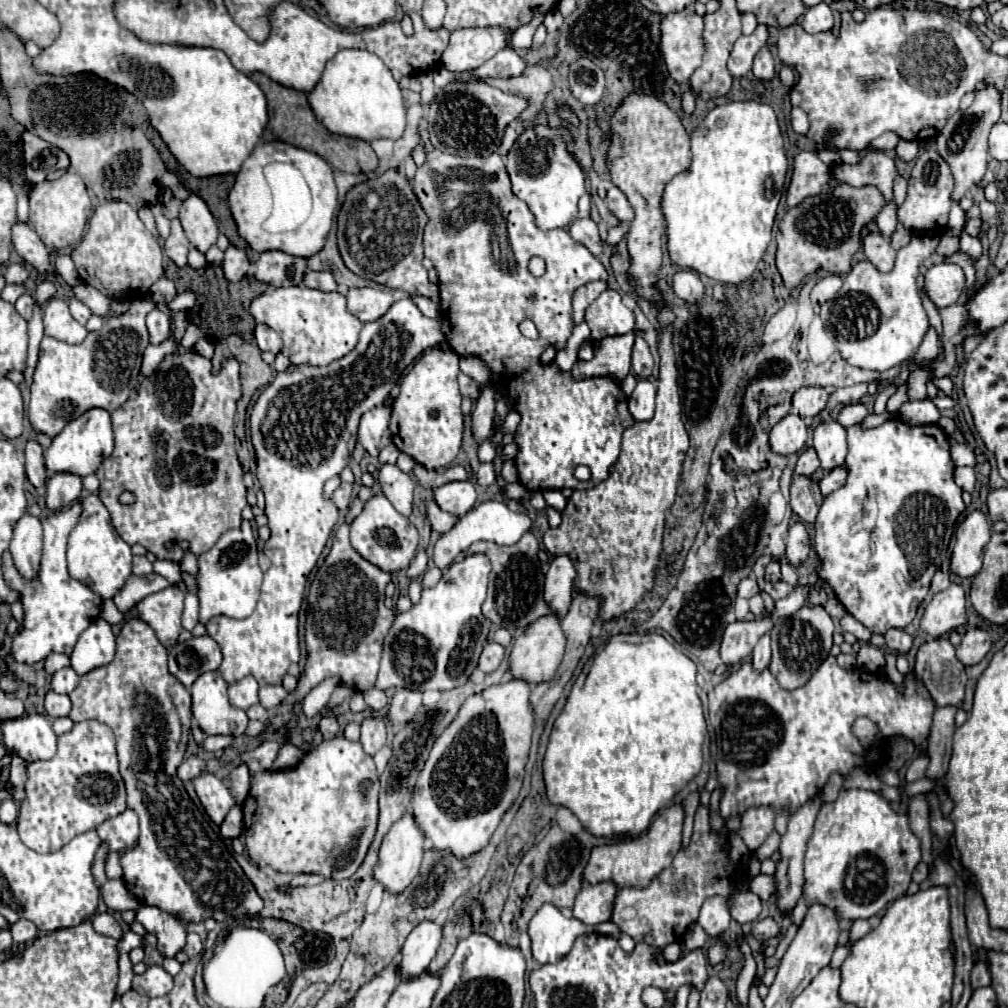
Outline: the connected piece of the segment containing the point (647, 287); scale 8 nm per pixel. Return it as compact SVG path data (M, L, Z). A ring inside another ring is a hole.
M629 92L615 114L611 116L611 136L609 136L609 150L607 150L607 168L611 174L611 182L627 196L629 204L635 210L635 218L629 224L629 234L627 234L627 246L629 254L633 258L629 272L635 276L635 286L637 292L643 294L645 298L659 300L655 292L655 282L659 276L659 266L661 266L661 238L665 234L665 218L661 214L661 194L665 184L677 176L679 172L689 170L693 154L689 150L689 134L685 126L681 124L681 118L677 116L675 110L671 110L659 96L655 94L645 94L645 92Z

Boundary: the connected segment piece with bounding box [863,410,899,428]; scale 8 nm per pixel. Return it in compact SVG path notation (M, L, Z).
M881 412L881 414L869 414L865 420L863 420L863 426L869 426L869 428L873 428L873 426L881 426L881 424L885 424L887 420L891 420L891 418L897 418L899 414L897 412Z

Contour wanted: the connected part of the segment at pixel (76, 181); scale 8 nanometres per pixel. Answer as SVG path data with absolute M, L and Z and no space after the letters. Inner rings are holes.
M67 172L57 180L45 180L31 188L29 192L29 224L35 228L39 238L47 248L63 250L75 246L91 214L91 198L85 190L83 180L75 172Z

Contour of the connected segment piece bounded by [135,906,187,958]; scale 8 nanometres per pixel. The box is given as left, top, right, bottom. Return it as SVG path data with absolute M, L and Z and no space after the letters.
M139 906L135 920L143 925L146 932L157 936L157 950L163 958L175 958L185 946L185 926L183 922L167 916L167 912L155 906Z

